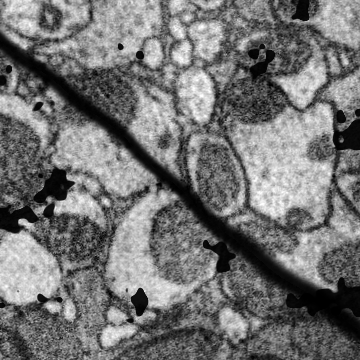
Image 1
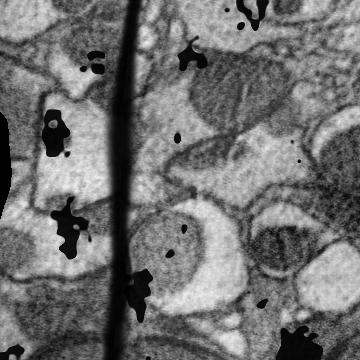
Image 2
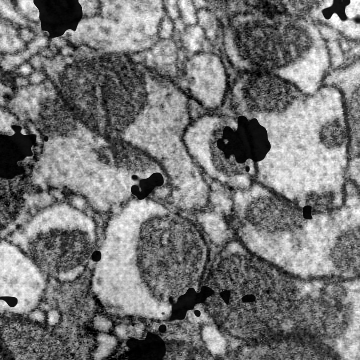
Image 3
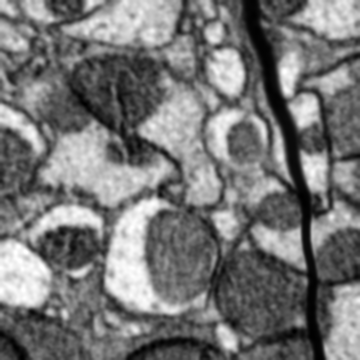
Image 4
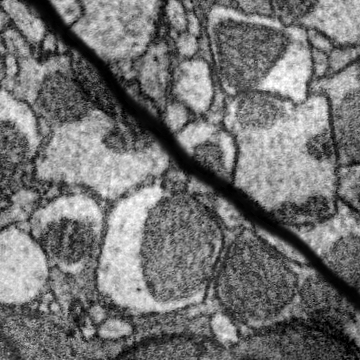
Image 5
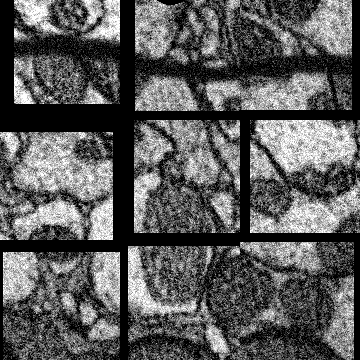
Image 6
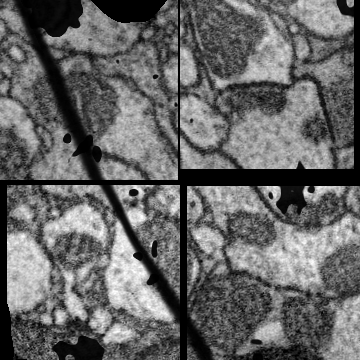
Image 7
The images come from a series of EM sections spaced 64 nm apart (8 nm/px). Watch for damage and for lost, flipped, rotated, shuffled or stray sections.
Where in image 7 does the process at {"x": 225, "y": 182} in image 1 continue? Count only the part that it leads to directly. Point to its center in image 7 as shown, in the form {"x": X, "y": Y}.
{"x": 206, "y": 130}

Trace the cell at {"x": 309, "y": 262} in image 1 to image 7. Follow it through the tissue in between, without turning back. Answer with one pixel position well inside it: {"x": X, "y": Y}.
{"x": 336, "y": 260}

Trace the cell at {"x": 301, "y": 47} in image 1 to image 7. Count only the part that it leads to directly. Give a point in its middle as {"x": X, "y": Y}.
{"x": 242, "y": 44}

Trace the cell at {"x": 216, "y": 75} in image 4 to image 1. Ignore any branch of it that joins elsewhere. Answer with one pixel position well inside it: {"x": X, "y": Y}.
{"x": 195, "y": 91}

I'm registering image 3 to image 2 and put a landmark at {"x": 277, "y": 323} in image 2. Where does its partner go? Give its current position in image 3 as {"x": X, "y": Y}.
{"x": 62, "y": 325}

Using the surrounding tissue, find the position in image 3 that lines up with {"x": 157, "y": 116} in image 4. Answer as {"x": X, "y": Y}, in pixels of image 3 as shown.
{"x": 140, "y": 120}

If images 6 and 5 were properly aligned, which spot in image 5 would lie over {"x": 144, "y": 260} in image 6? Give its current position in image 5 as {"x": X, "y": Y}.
{"x": 144, "y": 268}

